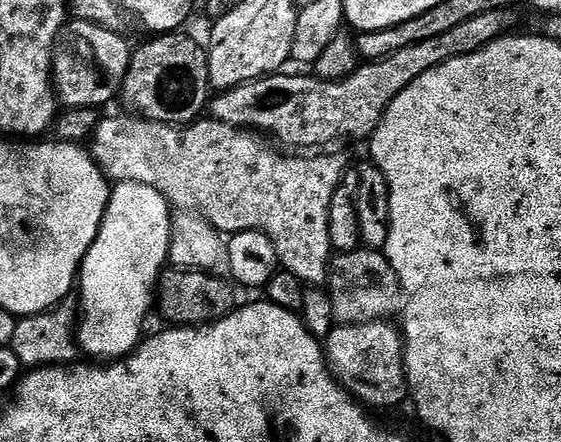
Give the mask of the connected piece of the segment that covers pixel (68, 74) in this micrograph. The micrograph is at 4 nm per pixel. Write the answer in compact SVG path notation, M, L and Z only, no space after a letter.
M78 20L68 21L59 35L58 43L53 51L53 89L58 101L64 107L96 107L103 108L106 102L111 102L120 97L123 81L129 72L132 47L127 47L127 42L122 38L119 30L106 30L97 24L89 24Z

